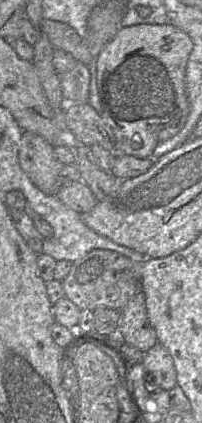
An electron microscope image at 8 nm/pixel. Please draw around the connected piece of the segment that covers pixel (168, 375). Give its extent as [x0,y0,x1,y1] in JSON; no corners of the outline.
[142,342,177,391]

